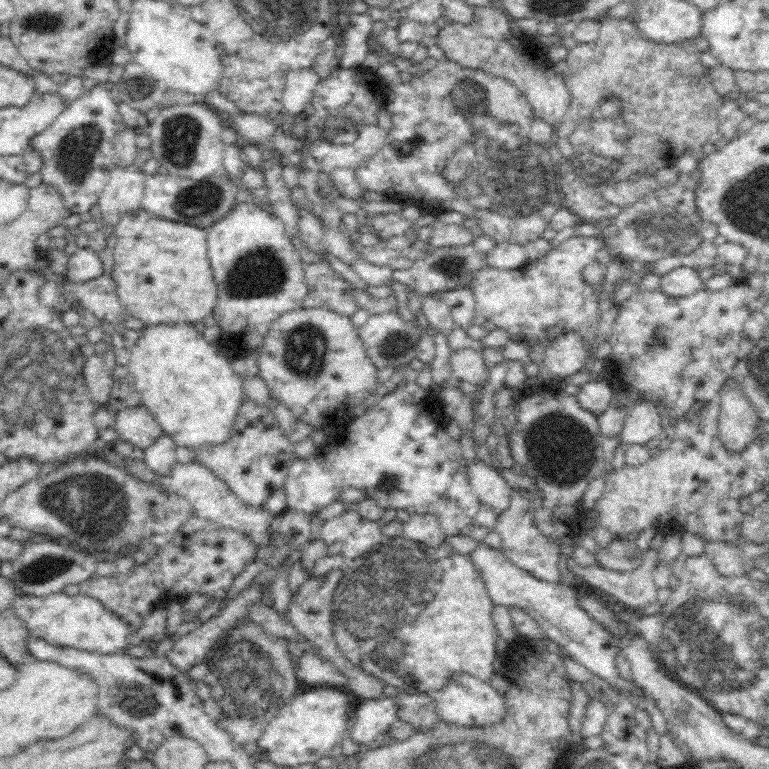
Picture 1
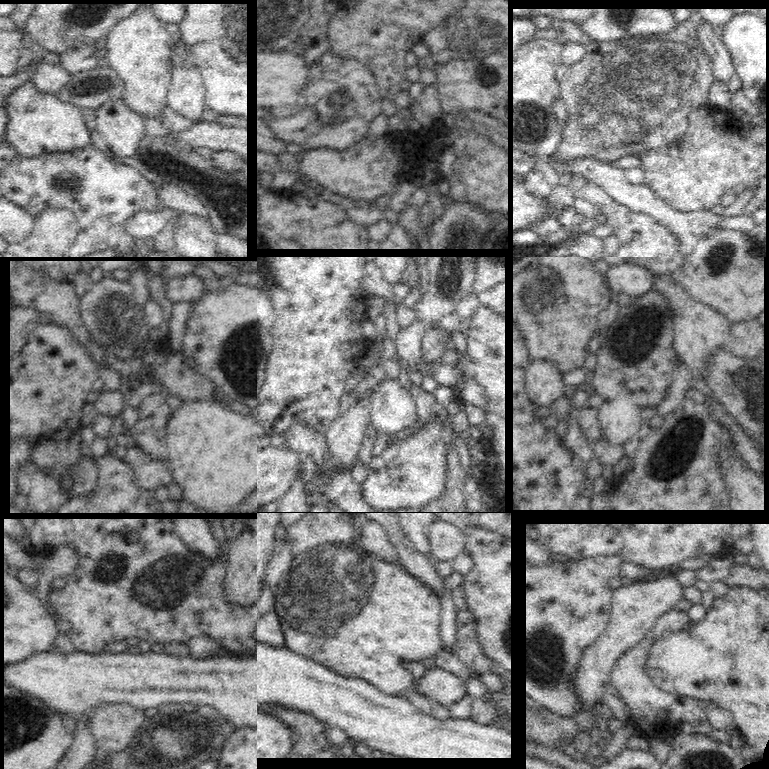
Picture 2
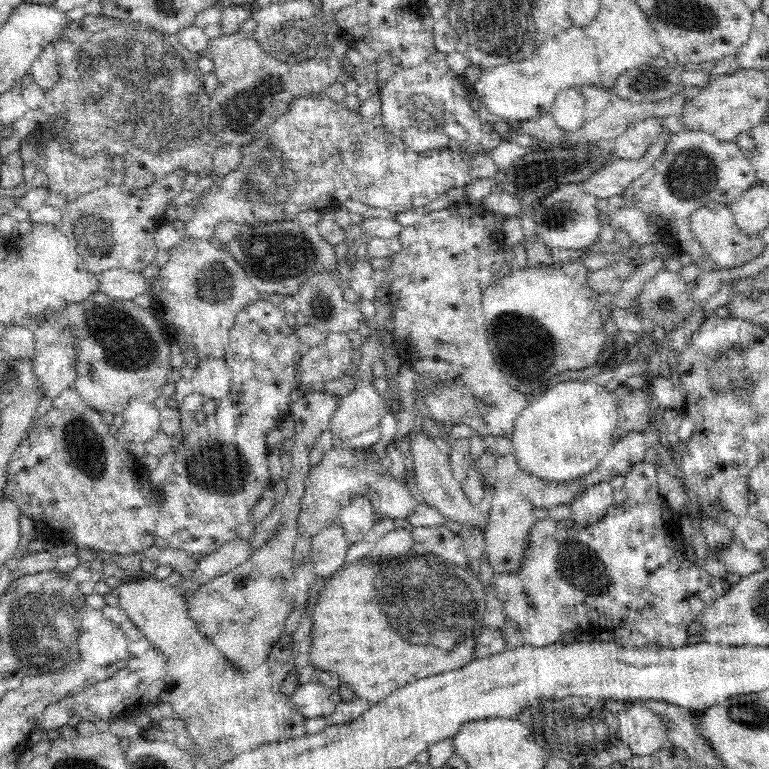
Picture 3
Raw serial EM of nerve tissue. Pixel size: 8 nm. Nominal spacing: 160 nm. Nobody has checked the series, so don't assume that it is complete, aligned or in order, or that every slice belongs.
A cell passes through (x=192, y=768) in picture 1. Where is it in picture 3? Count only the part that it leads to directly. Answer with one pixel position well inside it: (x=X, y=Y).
(x=643, y=731)

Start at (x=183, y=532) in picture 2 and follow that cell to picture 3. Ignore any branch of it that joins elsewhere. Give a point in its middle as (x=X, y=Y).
(x=591, y=506)

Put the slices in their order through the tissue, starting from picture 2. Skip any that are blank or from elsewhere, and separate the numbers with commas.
2, 3, 1

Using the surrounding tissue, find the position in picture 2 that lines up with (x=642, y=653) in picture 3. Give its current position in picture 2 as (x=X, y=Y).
(x=130, y=659)

